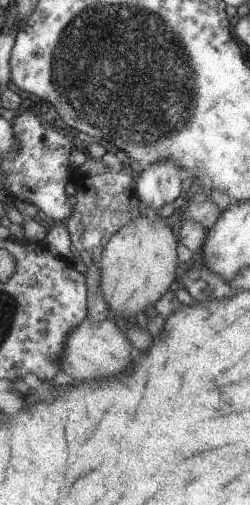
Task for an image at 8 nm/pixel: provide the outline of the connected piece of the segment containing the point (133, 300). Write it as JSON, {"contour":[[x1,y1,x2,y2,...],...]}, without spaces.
{"contour":[[152,211,146,216,139,214,135,221,121,226,105,244,100,261,101,294,109,306,109,316,120,324,135,321,139,312,145,313,149,306,155,306,155,302,171,288,177,278,177,266,177,240,171,234,167,218,158,217]]}

